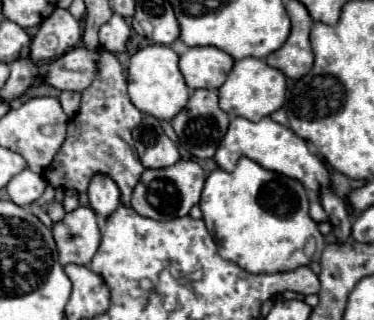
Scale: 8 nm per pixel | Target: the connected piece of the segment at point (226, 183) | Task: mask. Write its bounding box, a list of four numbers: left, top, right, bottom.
[199,157,325,273]

